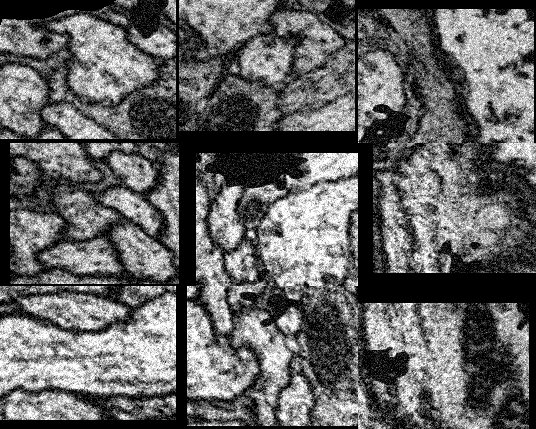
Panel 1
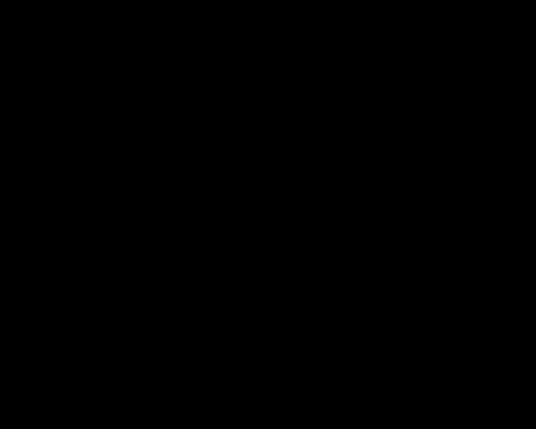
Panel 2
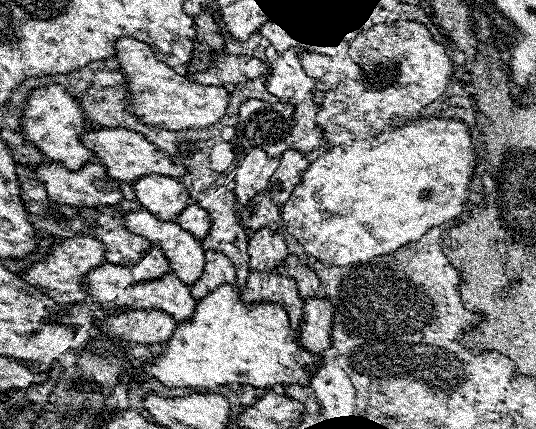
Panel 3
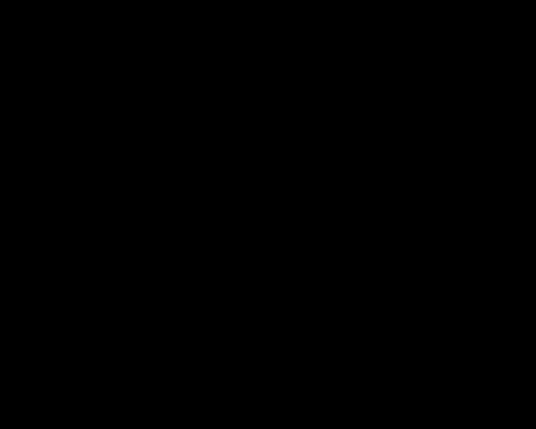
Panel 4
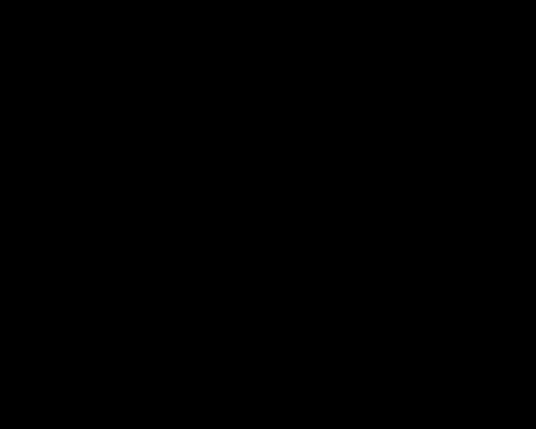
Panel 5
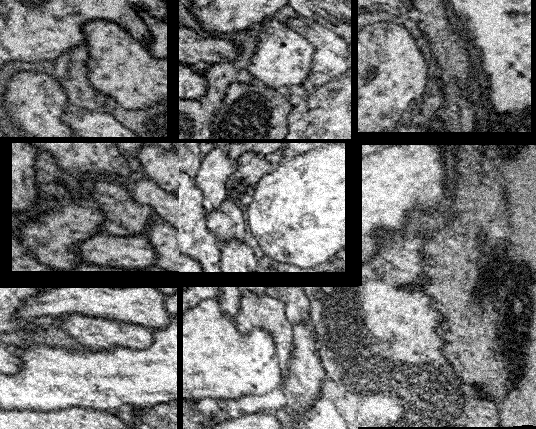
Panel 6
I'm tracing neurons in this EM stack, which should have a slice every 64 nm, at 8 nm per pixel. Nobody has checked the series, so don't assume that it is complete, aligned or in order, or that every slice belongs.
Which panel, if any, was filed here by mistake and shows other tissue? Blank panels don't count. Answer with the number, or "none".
none

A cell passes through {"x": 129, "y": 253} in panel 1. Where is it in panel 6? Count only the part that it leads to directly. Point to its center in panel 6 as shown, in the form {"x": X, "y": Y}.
{"x": 175, "y": 253}

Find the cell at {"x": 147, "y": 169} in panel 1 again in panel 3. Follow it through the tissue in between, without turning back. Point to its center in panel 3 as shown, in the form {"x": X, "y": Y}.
{"x": 160, "y": 196}

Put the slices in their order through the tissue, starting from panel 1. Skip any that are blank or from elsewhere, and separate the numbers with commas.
1, 6, 3

